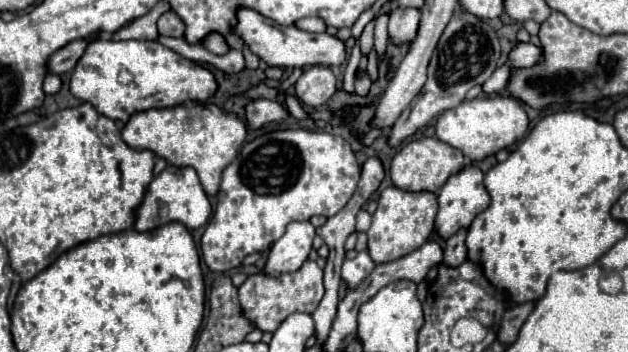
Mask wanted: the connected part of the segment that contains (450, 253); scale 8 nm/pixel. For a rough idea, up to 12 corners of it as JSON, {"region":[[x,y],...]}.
{"region":[[461,229],[447,239],[443,265],[459,267],[467,259]]}

